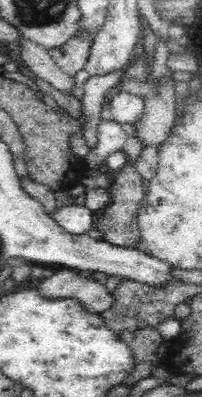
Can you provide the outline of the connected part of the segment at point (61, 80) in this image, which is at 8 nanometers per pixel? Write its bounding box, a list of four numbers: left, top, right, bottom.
[16,32,76,93]

